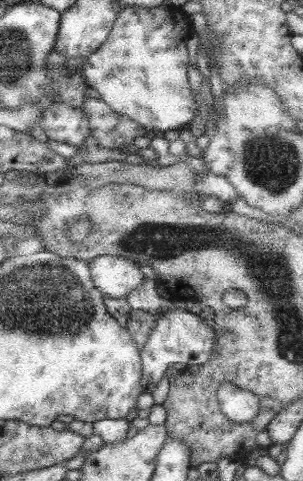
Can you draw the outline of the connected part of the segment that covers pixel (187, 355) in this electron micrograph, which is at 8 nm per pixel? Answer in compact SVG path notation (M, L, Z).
M179 307L169 308L165 313L159 311L158 318L154 321L139 354L141 365L139 381L143 387L141 392L151 393L169 366L186 368L212 360L213 344L215 344L215 331L207 326L198 314Z

